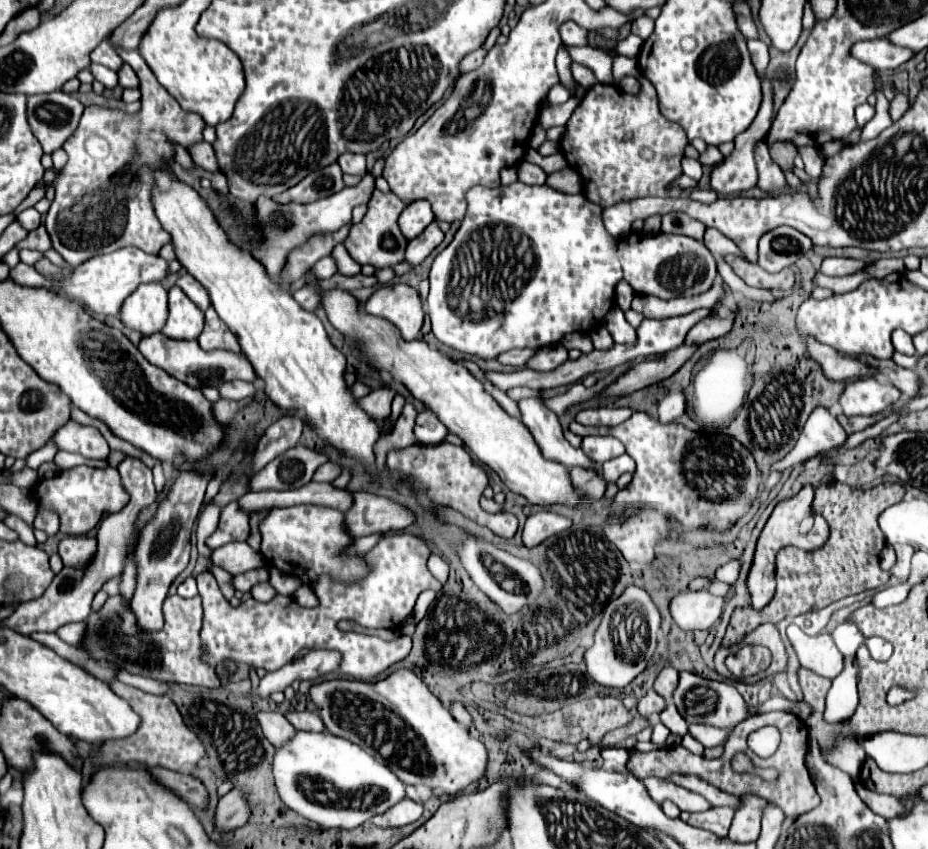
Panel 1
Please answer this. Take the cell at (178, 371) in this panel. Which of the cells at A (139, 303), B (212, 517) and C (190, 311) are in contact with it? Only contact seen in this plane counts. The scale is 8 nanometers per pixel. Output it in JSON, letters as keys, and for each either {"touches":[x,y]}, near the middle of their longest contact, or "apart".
{"A":{"touches":[151,334]},"B":"apart","C":{"touches":[177,338]}}

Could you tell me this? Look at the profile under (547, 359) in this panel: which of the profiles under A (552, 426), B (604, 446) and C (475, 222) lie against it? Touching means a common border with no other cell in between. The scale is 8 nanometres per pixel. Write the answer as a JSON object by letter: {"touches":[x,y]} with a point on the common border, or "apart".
{"A":"apart","B":"apart","C":{"touches":[548,345]}}

